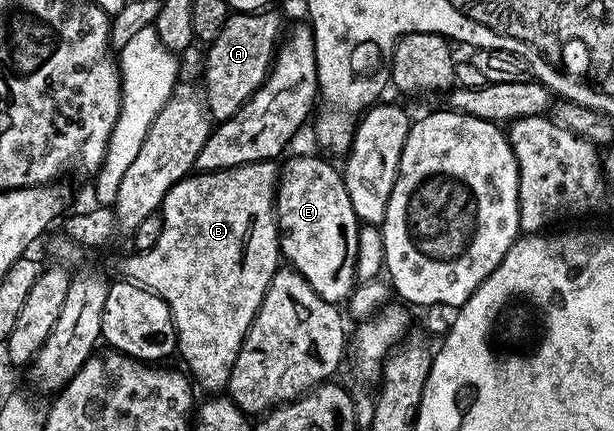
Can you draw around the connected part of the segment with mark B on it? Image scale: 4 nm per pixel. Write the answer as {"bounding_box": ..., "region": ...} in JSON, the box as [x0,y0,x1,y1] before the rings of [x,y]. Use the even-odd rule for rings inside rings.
{"bounding_box":[121,161,279,395],"region":[[[252,161],[234,169],[214,173],[197,171],[184,177],[163,199],[159,210],[161,230],[155,247],[145,253],[134,252],[133,257],[121,261],[122,278],[150,289],[167,303],[177,329],[176,352],[185,360],[184,368],[196,388],[206,389],[209,395],[220,394],[228,386],[241,345],[279,268],[275,212],[278,176],[279,169],[273,161]]]}

